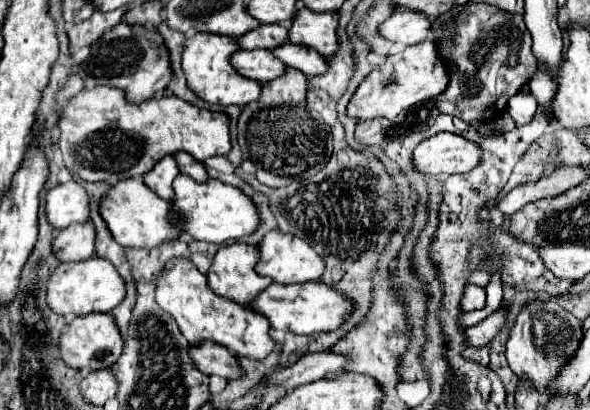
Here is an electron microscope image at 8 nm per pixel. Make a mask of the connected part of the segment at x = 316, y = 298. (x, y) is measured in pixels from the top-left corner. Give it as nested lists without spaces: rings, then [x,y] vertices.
[[[311,281],[311,283],[301,283],[301,285],[273,283],[251,303],[251,307],[257,313],[265,315],[271,321],[273,329],[293,331],[297,335],[311,335],[311,333],[317,333],[317,331],[339,329],[345,323],[345,319],[353,313],[355,303],[347,293],[337,291],[335,287],[331,287],[327,283]]]

